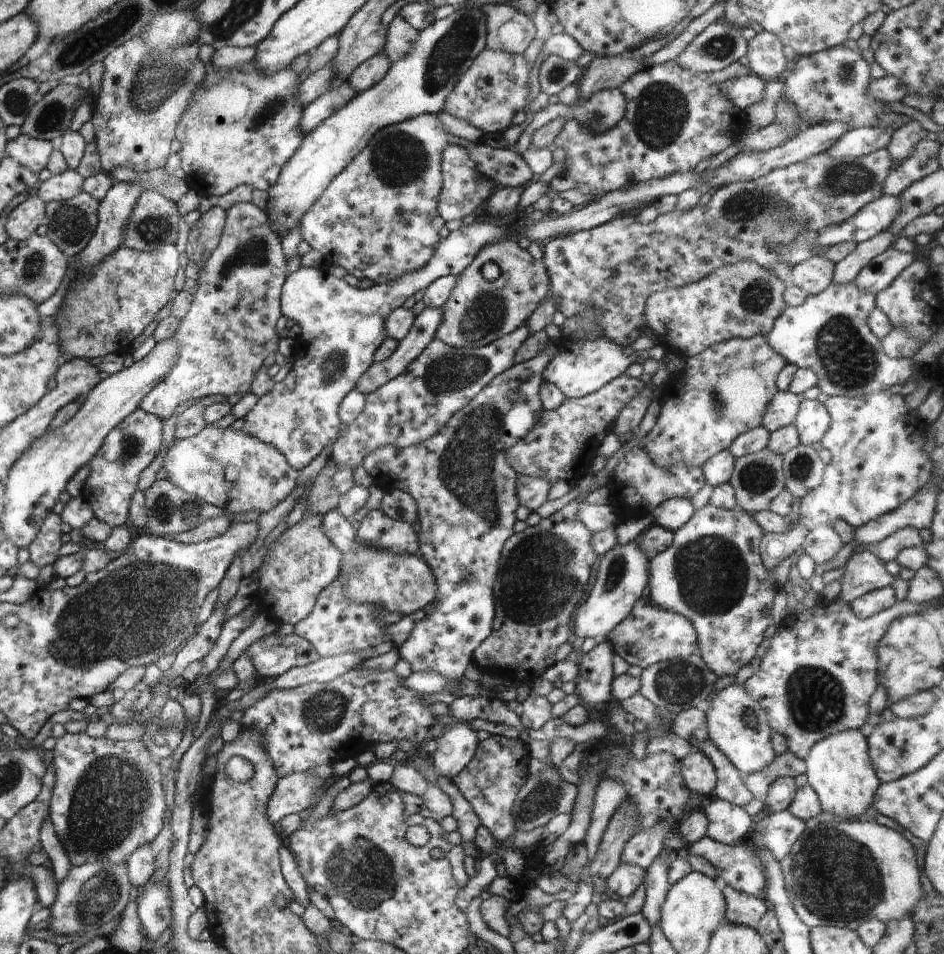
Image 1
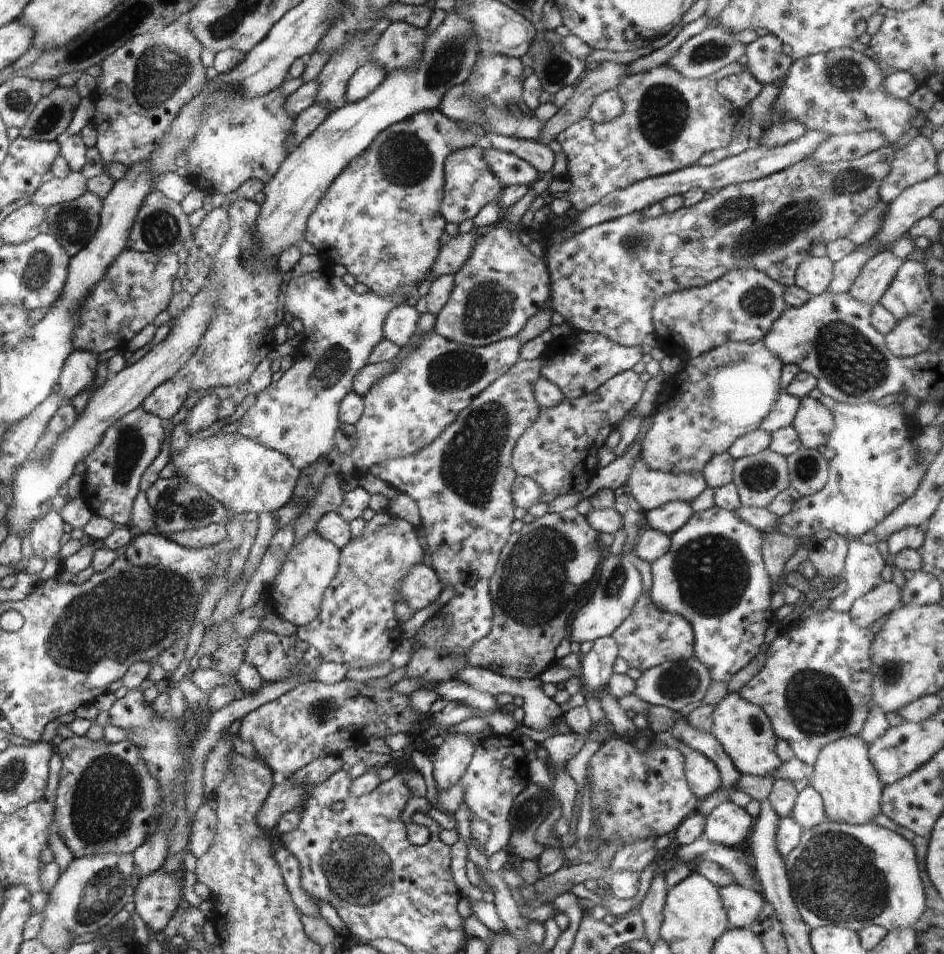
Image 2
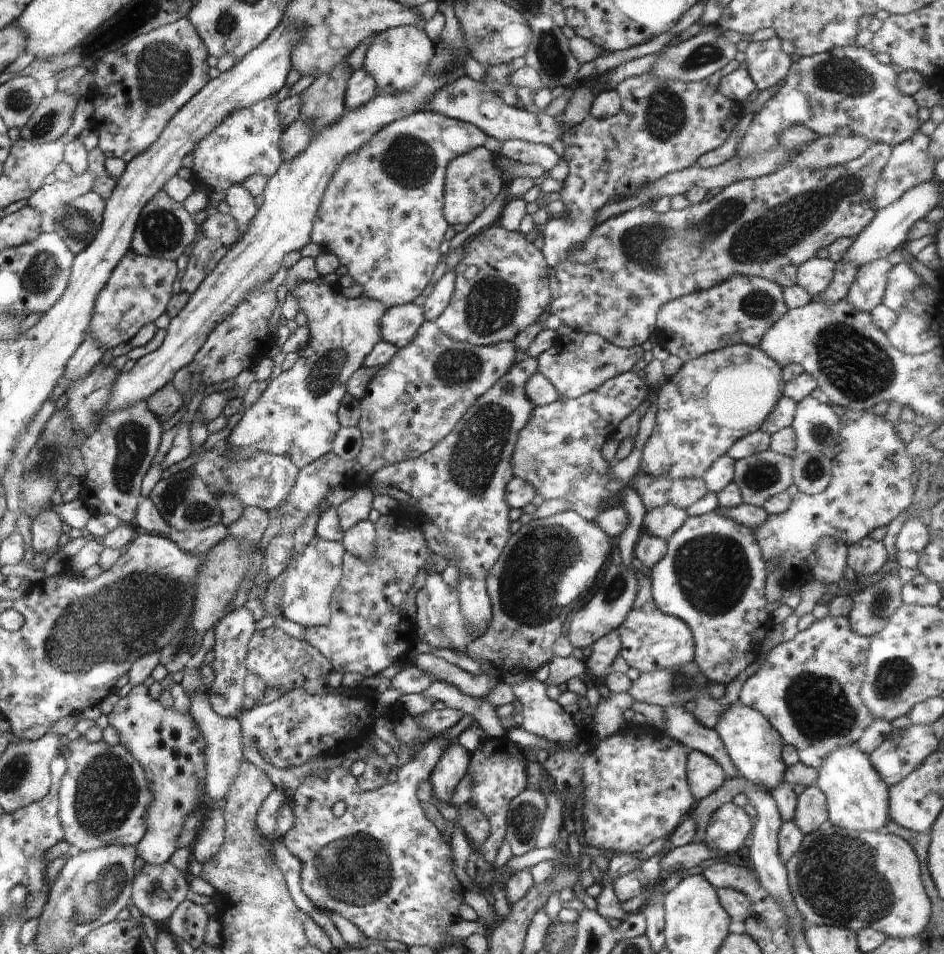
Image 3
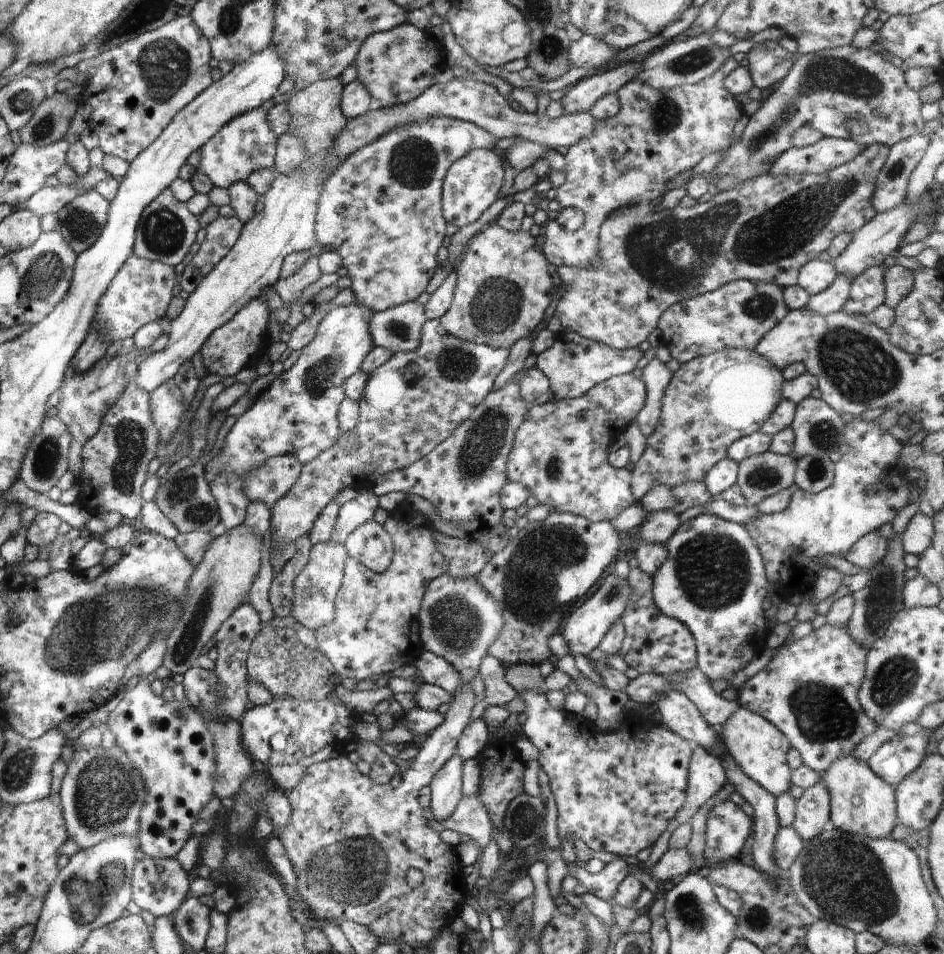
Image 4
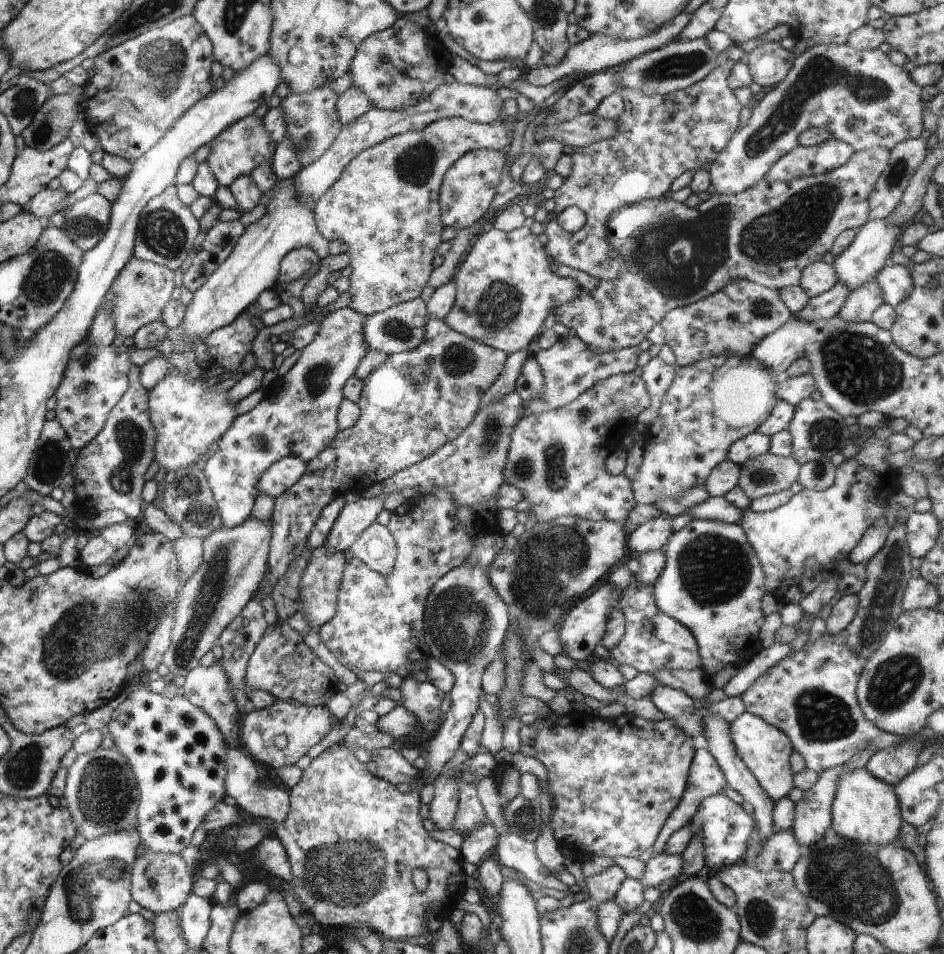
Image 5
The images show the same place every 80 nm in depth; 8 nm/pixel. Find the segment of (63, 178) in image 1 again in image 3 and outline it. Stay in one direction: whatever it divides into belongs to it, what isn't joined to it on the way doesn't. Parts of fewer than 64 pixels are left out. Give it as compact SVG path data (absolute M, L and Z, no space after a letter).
M86 171L81 175L75 174L74 178L68 182L62 182L56 179L53 184L41 186L29 198L28 205L41 212L42 215L52 215L57 208L64 206L68 201L92 190L97 178L98 176L94 173Z

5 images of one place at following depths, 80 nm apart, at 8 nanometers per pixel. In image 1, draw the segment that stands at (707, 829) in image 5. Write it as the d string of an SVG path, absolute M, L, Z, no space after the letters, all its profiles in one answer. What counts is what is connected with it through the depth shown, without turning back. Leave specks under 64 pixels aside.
M711 796L704 812L709 822L707 835L725 845L734 844L752 828L751 816L742 807L731 805L717 796Z

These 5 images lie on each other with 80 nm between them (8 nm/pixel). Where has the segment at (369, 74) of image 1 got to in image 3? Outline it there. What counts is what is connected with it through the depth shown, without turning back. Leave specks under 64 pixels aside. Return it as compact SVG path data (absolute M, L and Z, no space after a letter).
M362 68L354 71L348 79L344 95L346 111L356 112L378 93L376 81Z

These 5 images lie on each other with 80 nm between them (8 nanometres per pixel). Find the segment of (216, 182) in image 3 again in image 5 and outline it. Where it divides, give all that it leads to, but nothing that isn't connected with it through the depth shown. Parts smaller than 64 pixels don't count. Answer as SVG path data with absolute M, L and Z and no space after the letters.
M255 114L234 122L222 130L210 144L210 154L206 159L208 168L212 170L218 185L226 188L229 188L240 176L250 175L256 166L270 163L276 146L276 142L272 142L272 138L268 136L263 120Z

